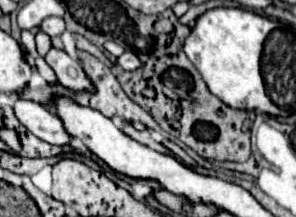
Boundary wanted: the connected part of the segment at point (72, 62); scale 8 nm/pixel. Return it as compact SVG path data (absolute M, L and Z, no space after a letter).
M52 47L44 59L46 59L46 63L54 69L58 81L60 81L66 89L70 89L70 91L96 93L92 81L90 81L90 79L86 77L86 73L82 71L82 65L80 65L76 59L72 59L66 51Z

